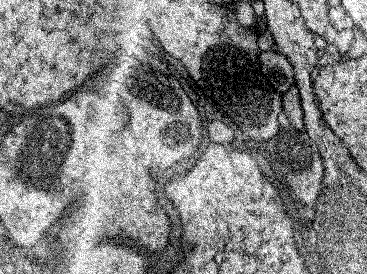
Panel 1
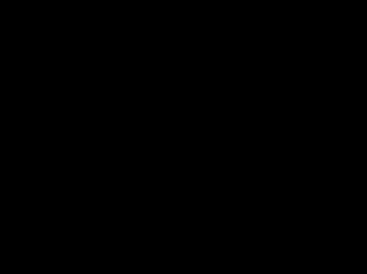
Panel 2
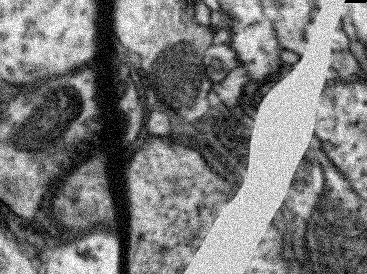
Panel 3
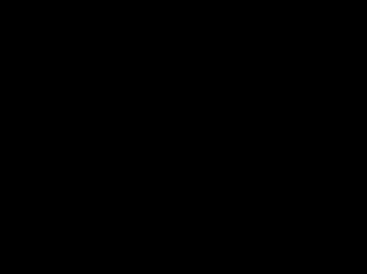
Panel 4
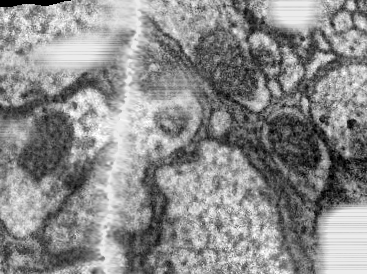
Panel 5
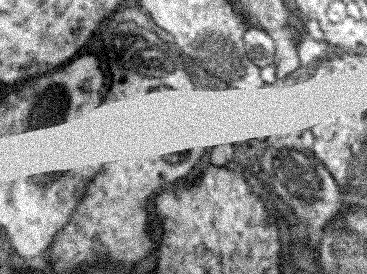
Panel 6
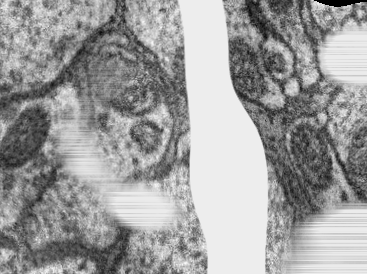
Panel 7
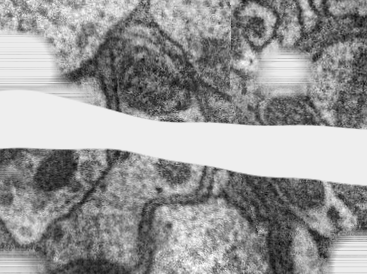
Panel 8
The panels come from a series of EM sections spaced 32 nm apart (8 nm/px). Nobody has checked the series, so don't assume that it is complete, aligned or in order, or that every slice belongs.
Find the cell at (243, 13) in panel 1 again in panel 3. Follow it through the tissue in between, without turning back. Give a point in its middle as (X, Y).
(203, 12)

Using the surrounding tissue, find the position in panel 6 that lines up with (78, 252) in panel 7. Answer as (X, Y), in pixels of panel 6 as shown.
(104, 270)

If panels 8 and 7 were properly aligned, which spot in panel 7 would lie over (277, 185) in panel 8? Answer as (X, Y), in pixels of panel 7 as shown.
(299, 169)

